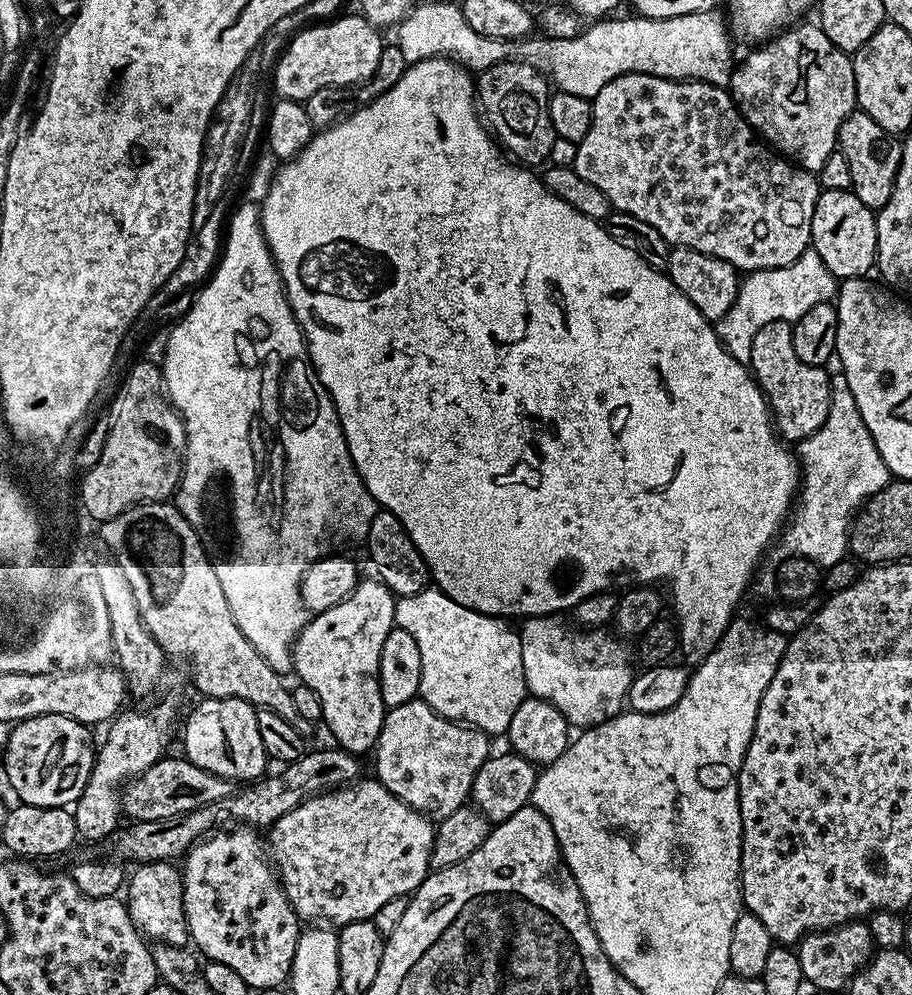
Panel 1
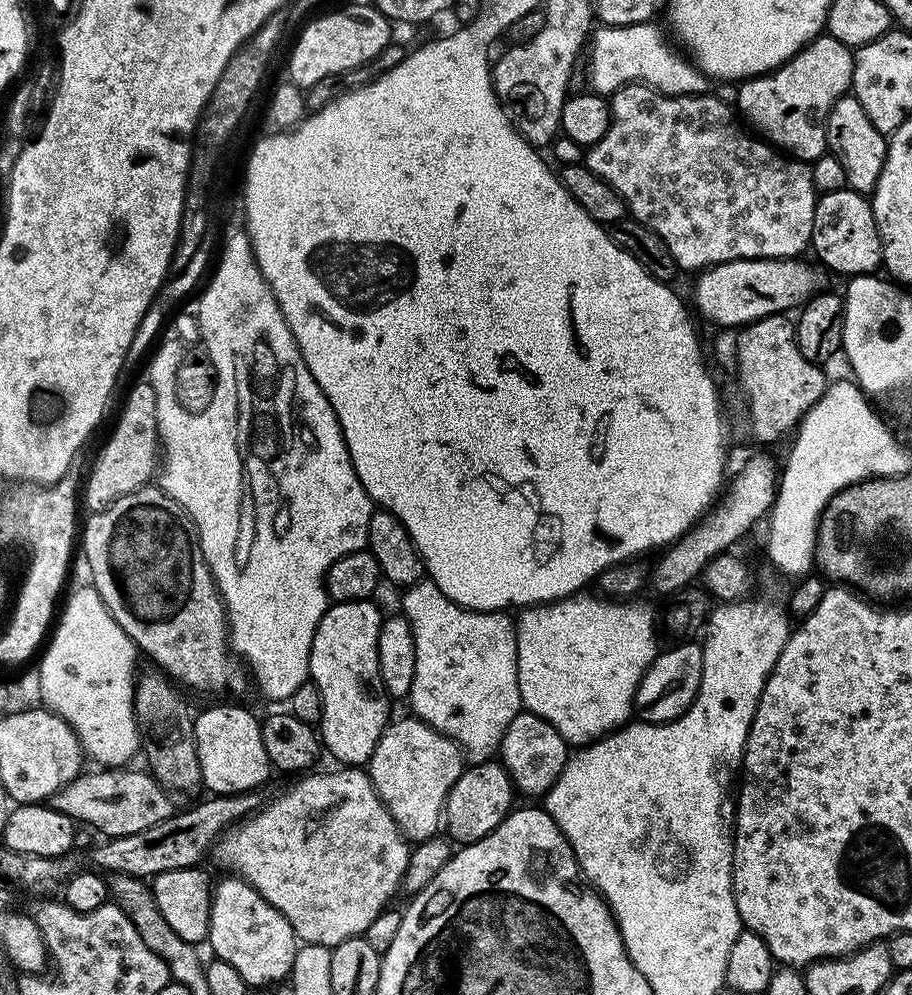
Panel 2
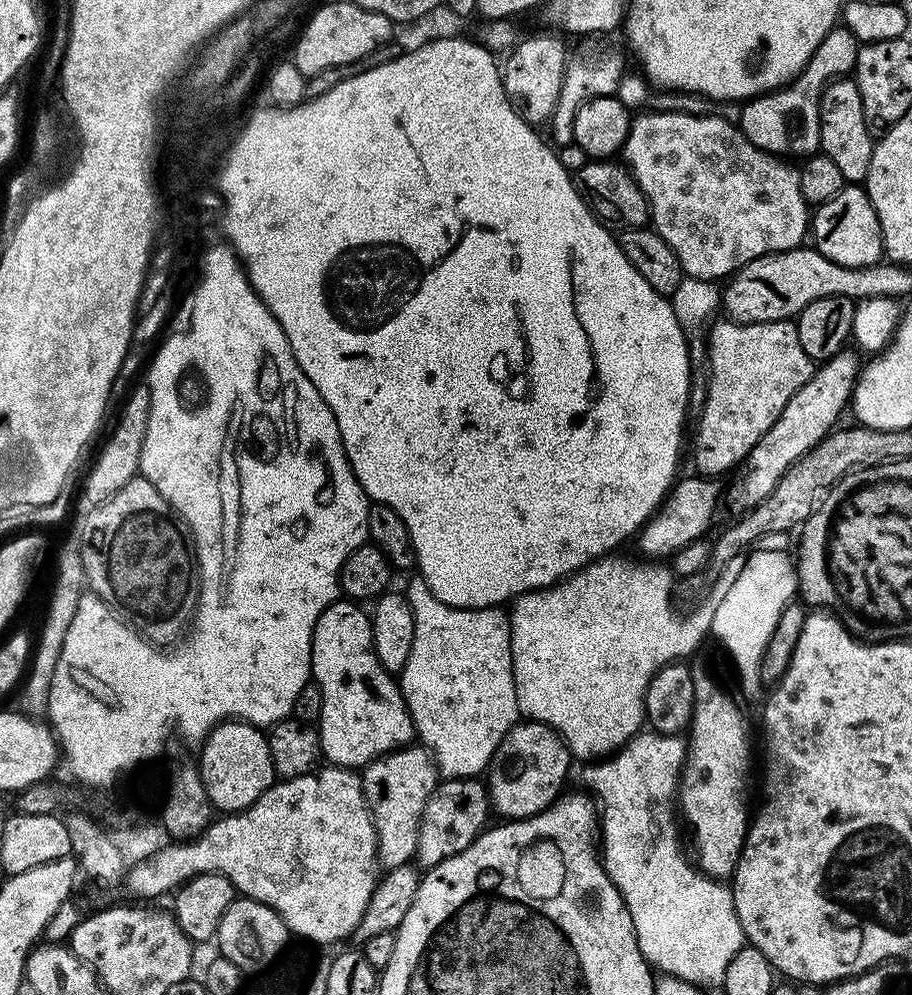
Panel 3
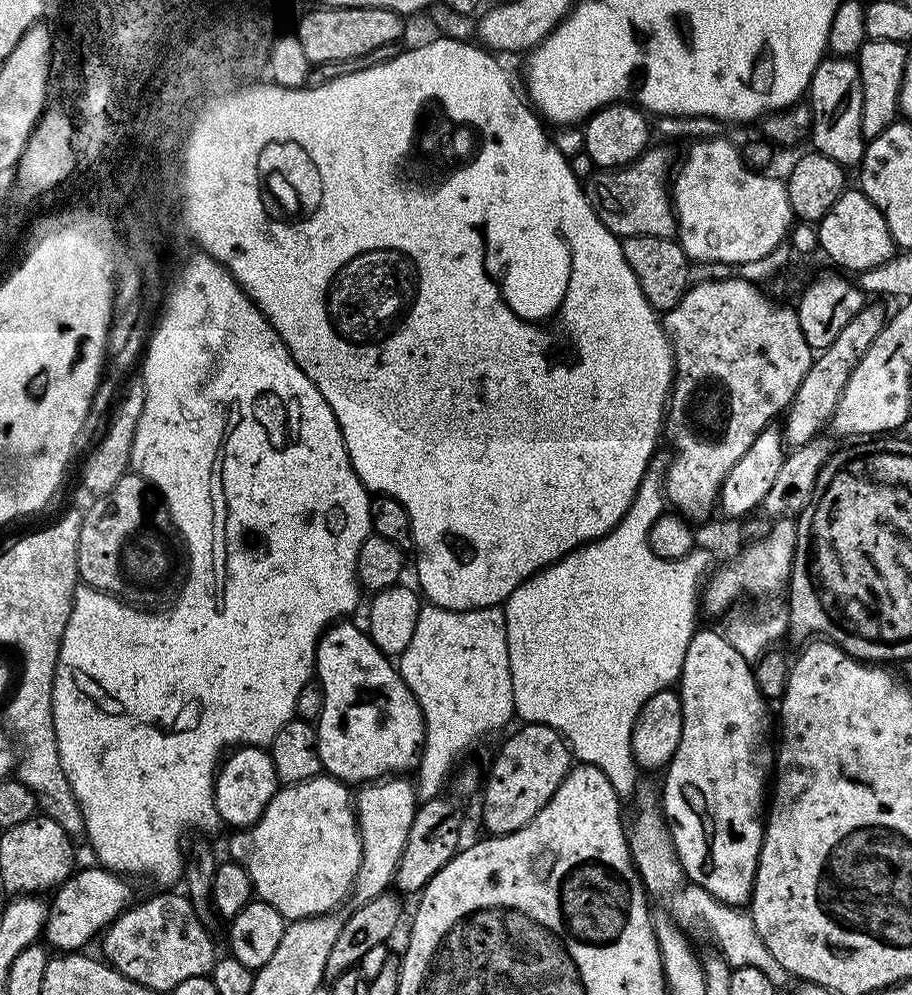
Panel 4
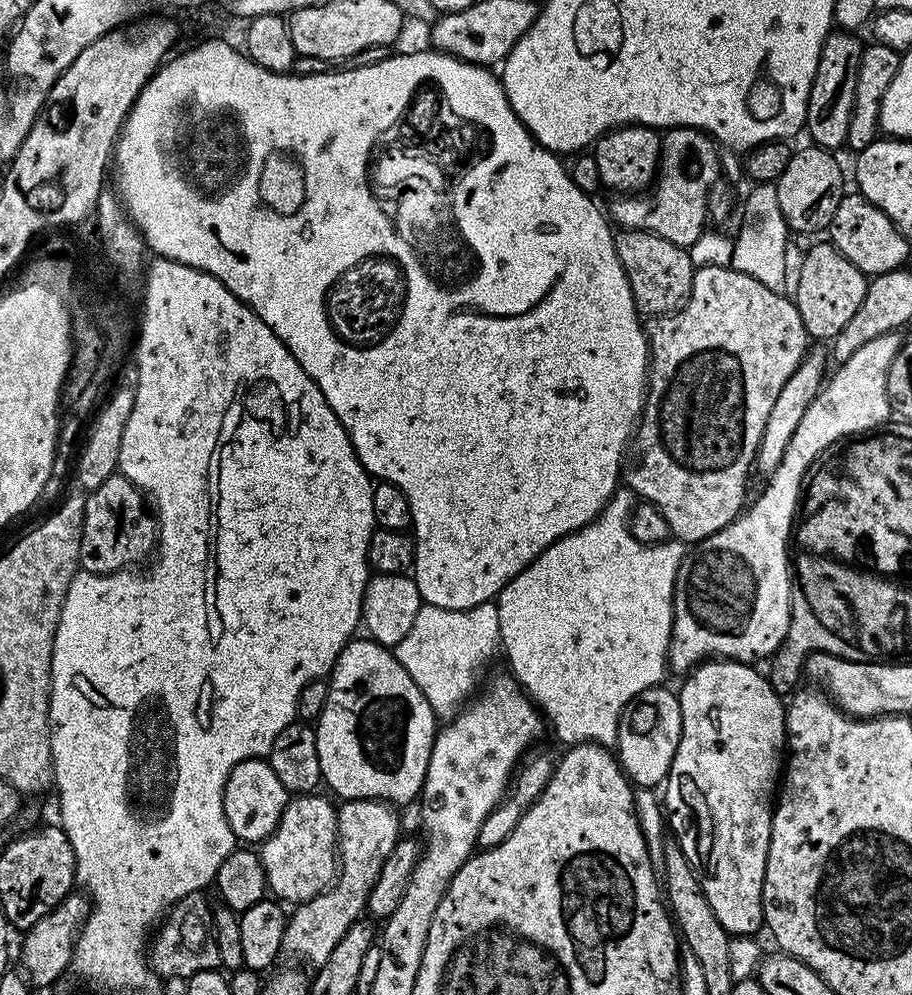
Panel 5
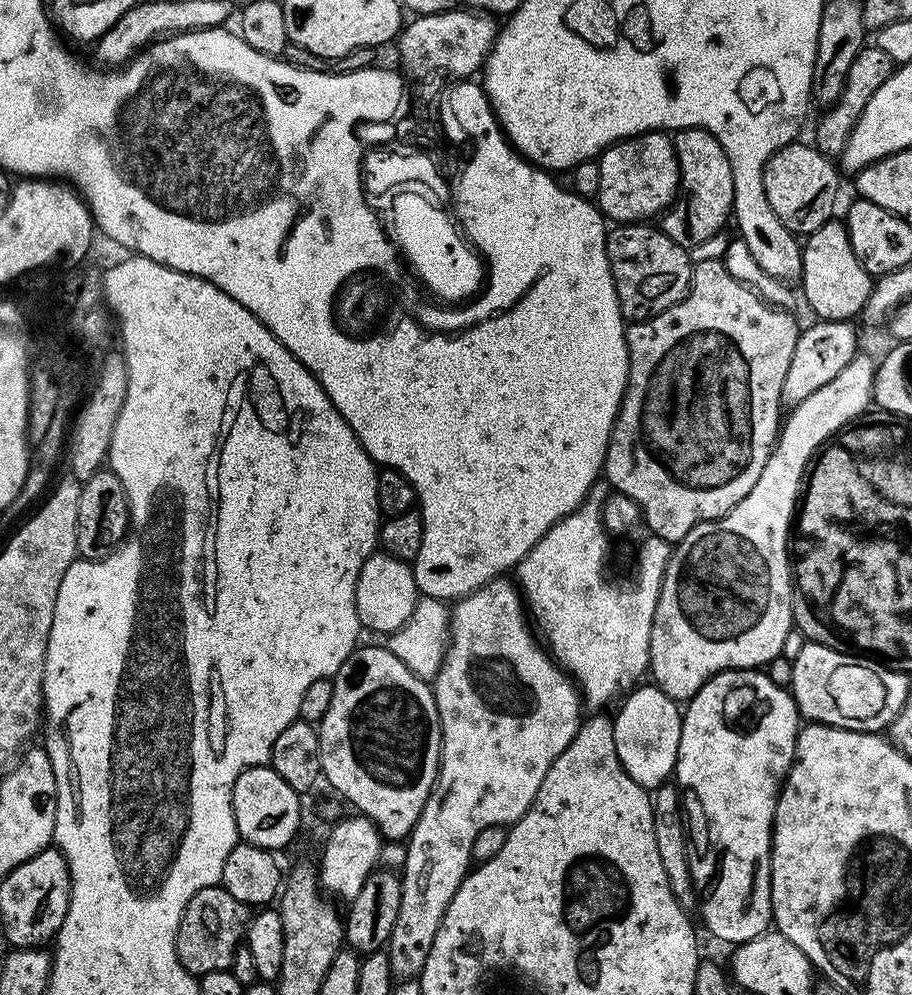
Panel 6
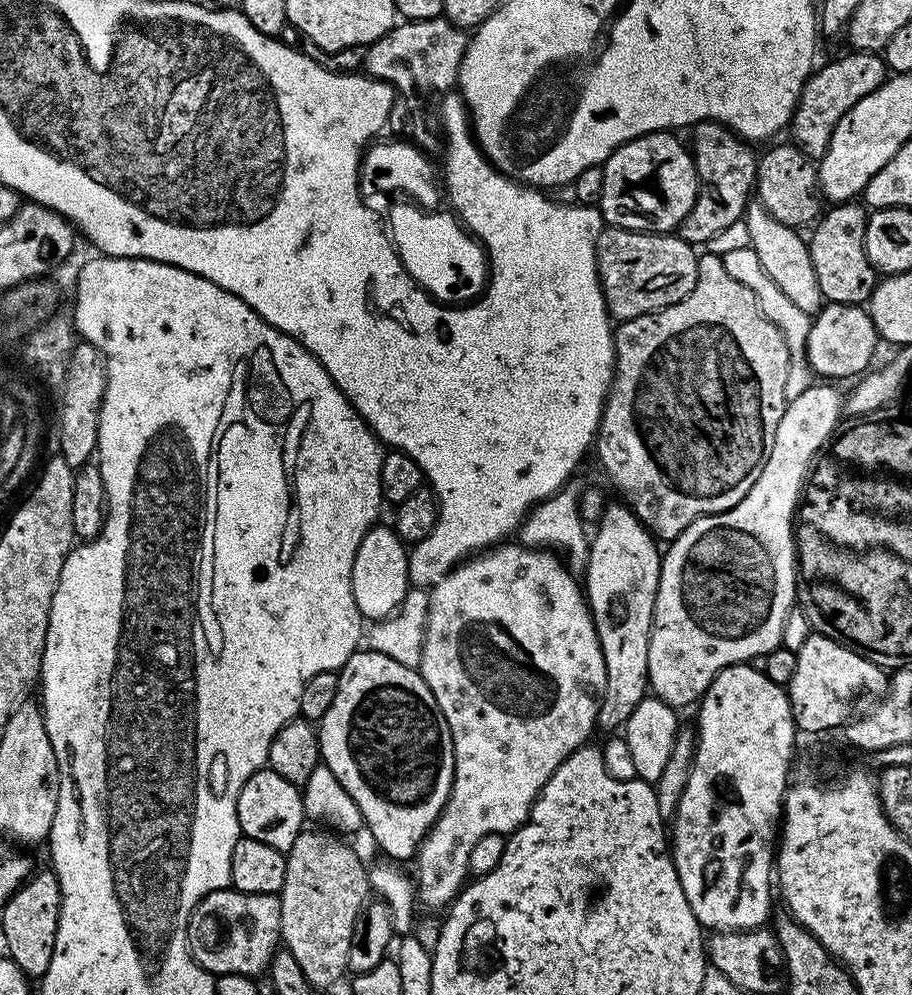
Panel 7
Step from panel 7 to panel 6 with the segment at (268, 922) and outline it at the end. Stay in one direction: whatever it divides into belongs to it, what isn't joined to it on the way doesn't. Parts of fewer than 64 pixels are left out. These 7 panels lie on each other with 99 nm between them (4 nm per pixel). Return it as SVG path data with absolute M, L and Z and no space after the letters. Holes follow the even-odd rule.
M223 886L203 888L190 898L176 931L178 962L199 978L214 970L229 970L248 931L249 905L238 902Z

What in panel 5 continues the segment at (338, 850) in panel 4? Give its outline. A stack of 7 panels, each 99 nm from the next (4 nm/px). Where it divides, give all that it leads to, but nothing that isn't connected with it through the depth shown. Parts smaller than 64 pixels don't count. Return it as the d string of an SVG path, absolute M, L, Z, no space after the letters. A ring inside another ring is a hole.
M300 794L289 799L274 834L270 834L258 848L260 861L266 870L268 892L277 901L289 900L292 906L331 888L338 875L337 805L320 795Z

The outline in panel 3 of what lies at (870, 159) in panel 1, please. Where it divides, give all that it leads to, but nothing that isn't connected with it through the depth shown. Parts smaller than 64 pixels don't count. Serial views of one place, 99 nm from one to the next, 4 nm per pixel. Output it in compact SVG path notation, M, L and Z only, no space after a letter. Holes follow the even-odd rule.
M841 78L833 80L822 94L820 103L820 147L819 151L835 162L842 178L852 186L859 185L870 170L873 133L866 122L862 110L862 94L858 94L855 79Z

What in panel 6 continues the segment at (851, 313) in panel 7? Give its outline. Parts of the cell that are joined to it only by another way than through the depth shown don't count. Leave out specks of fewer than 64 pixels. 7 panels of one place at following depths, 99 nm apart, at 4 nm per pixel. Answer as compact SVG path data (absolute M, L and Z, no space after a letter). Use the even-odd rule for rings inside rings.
M816 320L807 329L801 331L798 342L794 346L794 358L790 358L790 367L786 370L786 378L782 381L781 405L795 406L801 404L814 390L822 390L826 382L834 382L846 366L858 355L856 348L855 323L847 320Z

